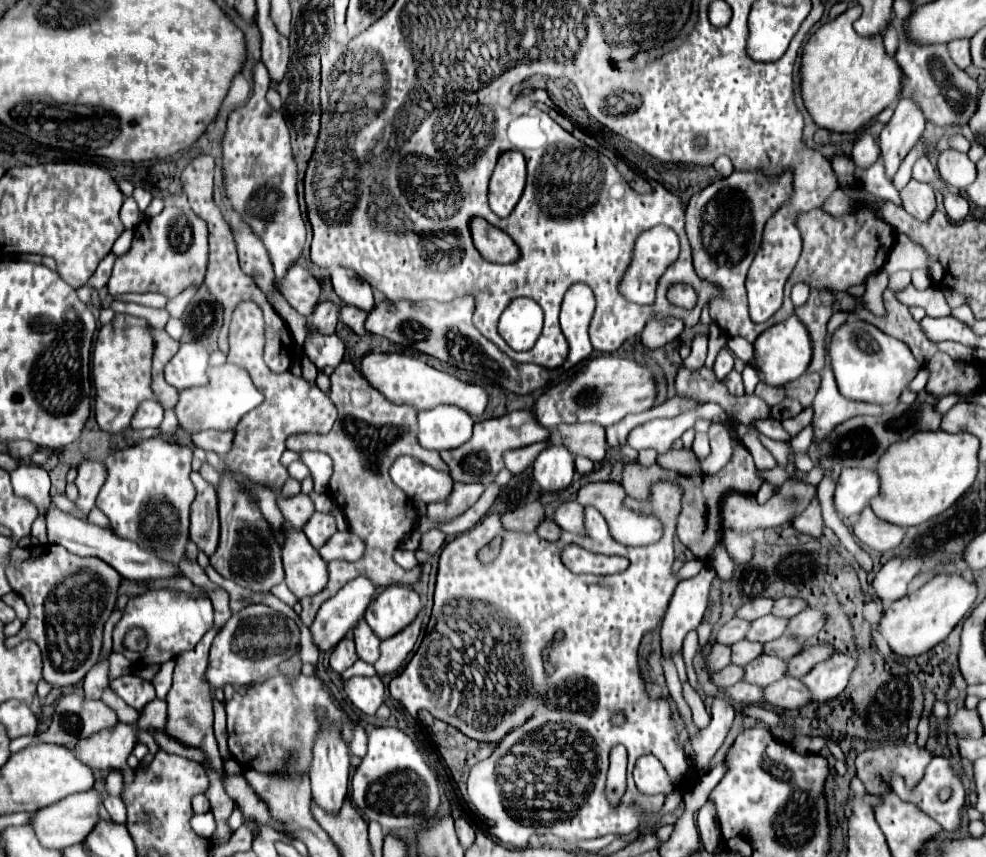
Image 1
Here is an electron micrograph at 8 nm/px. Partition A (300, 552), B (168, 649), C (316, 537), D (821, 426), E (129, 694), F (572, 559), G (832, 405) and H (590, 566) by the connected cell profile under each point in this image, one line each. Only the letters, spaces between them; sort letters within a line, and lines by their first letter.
A
B
C
D G
E
F H

